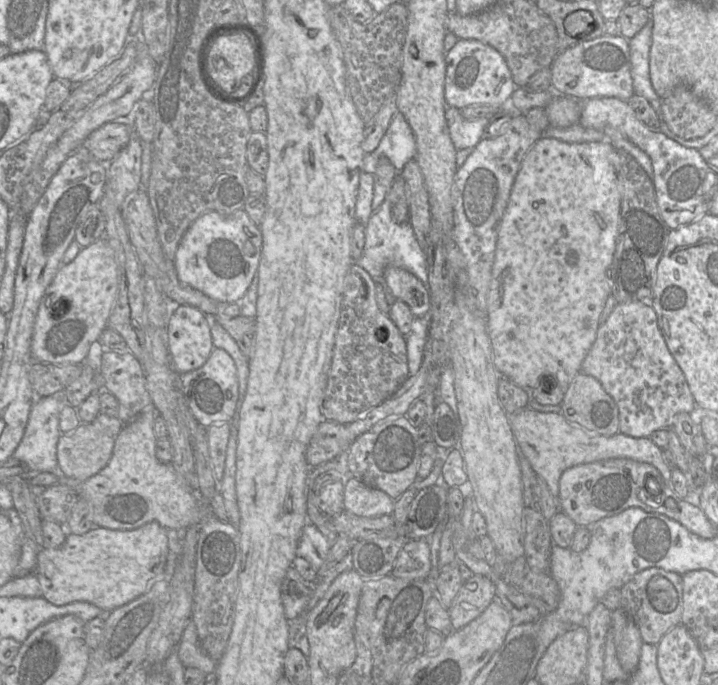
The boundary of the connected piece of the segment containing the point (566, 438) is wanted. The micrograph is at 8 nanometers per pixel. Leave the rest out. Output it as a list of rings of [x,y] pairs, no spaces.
[[[528,407],[509,415],[509,422],[519,449],[528,459],[538,477],[542,477],[546,482],[551,494],[557,501],[560,477],[566,469],[580,464],[612,458],[626,458],[651,464],[661,473],[665,482],[671,484],[672,470],[667,467],[663,460],[662,449],[655,445],[649,437],[636,438],[620,432],[612,436],[604,436],[595,431],[587,430],[578,423],[570,423],[561,413],[540,412]]]

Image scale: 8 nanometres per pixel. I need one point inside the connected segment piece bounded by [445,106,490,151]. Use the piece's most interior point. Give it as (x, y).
(464, 133)

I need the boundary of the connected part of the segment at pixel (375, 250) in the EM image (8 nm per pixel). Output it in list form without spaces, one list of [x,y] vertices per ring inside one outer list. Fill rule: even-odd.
[[[385,198],[380,208],[375,211],[364,226],[365,245],[361,257],[354,261],[372,277],[375,282],[383,281],[383,273],[386,267],[394,266],[402,268],[415,275],[424,285],[428,285],[427,255],[421,248],[409,222],[397,223],[391,214],[391,203]]]

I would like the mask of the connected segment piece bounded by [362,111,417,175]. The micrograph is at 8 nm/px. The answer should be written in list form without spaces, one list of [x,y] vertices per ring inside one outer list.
[[[399,111],[393,116],[391,123],[381,139],[378,147],[365,154],[362,172],[374,174],[380,157],[387,157],[398,173],[405,164],[415,158],[417,152],[416,139],[409,123]]]

